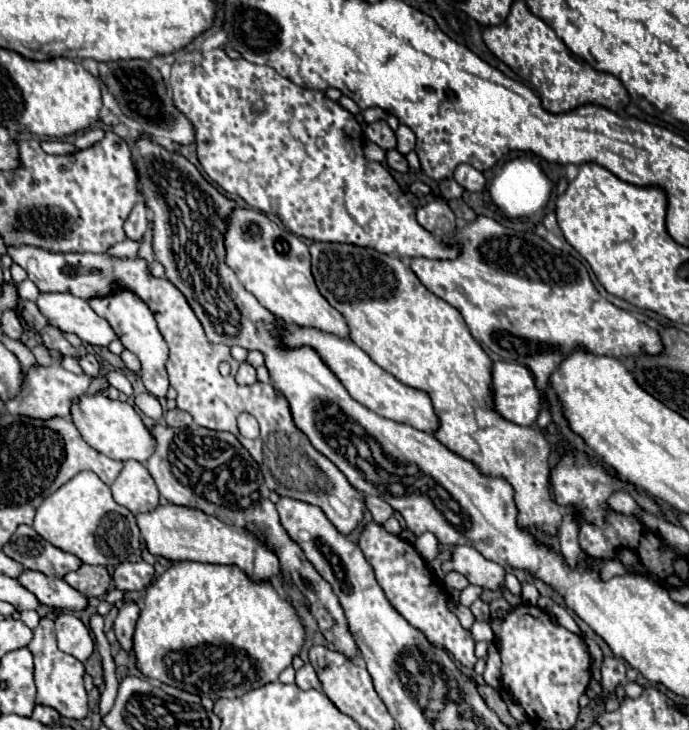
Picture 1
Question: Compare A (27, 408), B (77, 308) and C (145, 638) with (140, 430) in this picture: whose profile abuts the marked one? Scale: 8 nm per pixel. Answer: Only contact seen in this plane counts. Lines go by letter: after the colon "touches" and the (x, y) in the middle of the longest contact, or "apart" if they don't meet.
A: touches (73, 400)
B: apart
C: apart

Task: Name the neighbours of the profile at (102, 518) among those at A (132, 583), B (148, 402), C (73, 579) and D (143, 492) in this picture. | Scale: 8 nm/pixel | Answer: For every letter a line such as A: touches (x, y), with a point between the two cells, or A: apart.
A: touches (119, 563)
B: apart
C: touches (97, 565)
D: touches (118, 503)

